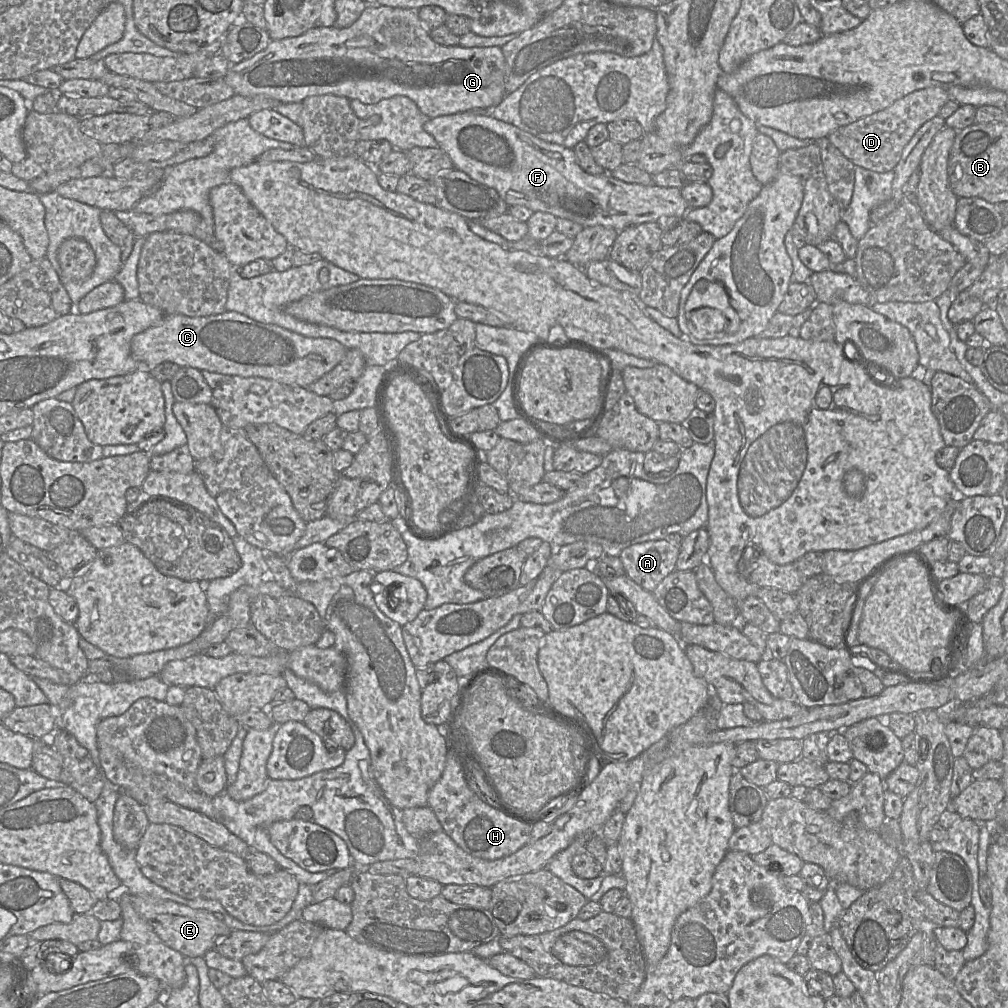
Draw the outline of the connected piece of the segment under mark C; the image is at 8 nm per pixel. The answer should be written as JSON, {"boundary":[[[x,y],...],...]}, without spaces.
{"boundary":[[[235,311],[200,317],[165,315],[159,324],[136,334],[130,348],[132,356],[143,368],[169,361],[180,367],[230,376],[262,377],[303,388],[331,371],[347,352],[347,348],[334,339],[306,337]]]}

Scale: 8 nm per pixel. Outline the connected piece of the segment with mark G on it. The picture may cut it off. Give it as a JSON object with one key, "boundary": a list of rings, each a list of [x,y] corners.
{"boundary":[[[370,6],[364,9],[358,20],[347,28],[318,27],[305,32],[304,34],[285,38],[281,40],[271,40],[269,45],[253,57],[243,60],[235,65],[231,65],[224,81],[232,87],[234,93],[244,97],[265,96],[279,101],[280,103],[302,103],[305,99],[312,96],[335,95],[346,97],[349,100],[359,100],[364,104],[375,104],[383,99],[394,96],[406,96],[419,107],[421,112],[429,118],[446,116],[455,113],[462,113],[472,110],[485,110],[495,108],[506,96],[505,91],[505,58],[501,47],[470,47],[464,48],[457,46],[442,46],[436,43],[430,36],[429,29],[421,21],[419,9],[395,8],[390,6]]]}

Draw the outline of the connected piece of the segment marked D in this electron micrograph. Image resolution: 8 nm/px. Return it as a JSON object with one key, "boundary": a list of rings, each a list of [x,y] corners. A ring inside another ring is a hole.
{"boundary":[[[941,87],[917,90],[883,110],[839,127],[829,134],[828,139],[855,166],[880,173],[888,172],[895,169],[904,148],[919,128],[937,116],[949,99],[948,90]]]}

